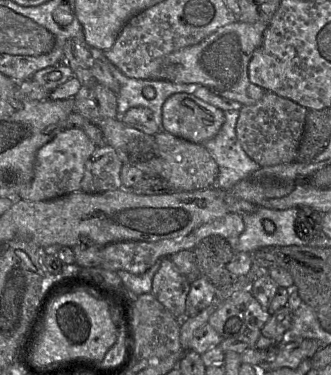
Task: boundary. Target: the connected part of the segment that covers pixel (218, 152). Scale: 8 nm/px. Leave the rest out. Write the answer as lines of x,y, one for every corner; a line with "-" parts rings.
238,110
225,111
225,121
219,132
202,144
207,149
212,158
216,161
219,173
215,182
215,187
229,191
238,182
246,179
257,171
260,166
252,160
242,149
236,136
236,123
239,117

